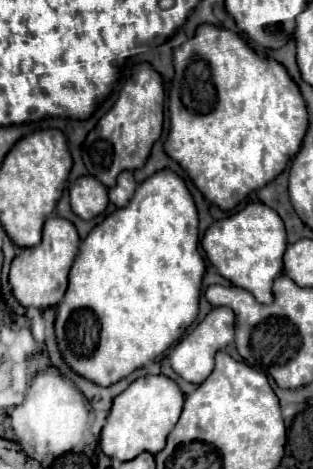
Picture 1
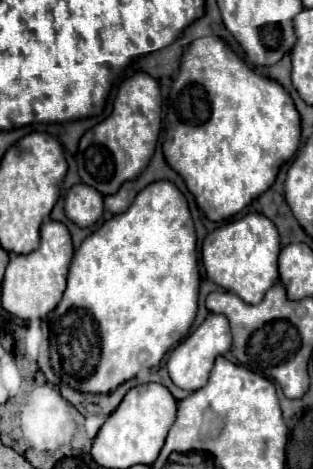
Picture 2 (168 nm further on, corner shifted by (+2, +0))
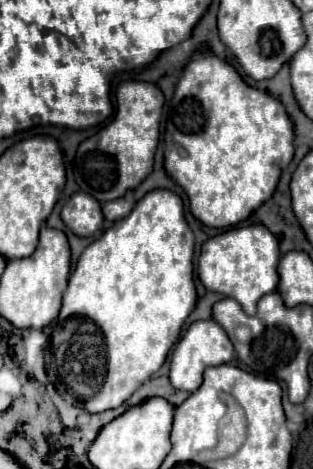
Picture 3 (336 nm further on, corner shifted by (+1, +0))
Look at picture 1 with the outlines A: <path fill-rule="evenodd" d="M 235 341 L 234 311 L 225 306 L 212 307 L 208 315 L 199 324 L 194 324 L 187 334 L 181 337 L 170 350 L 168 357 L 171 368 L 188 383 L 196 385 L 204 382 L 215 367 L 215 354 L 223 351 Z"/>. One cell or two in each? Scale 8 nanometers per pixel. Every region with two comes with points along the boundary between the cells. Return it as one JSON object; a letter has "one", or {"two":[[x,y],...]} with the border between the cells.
{"A":"one"}

